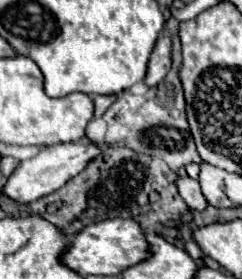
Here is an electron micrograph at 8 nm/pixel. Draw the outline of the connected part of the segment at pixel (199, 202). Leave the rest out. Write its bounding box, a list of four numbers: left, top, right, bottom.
[178,177,206,211]

